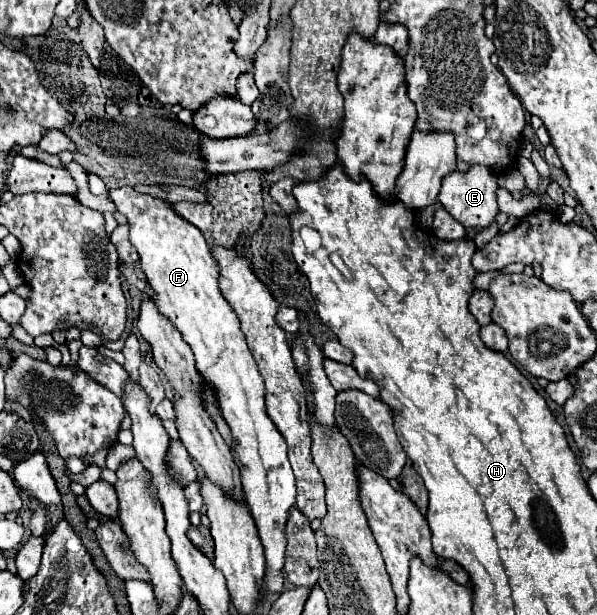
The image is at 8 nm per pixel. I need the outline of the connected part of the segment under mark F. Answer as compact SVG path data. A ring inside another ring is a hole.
M122 186L116 190L110 190L110 198L118 206L118 210L128 218L130 226L130 242L136 246L140 254L140 266L142 272L148 280L148 286L154 290L154 304L158 312L172 322L172 326L182 334L182 340L192 348L194 358L196 358L196 370L200 372L202 380L210 390L214 392L214 398L218 402L218 410L226 424L230 426L232 432L232 456L234 462L240 468L242 474L242 488L246 496L246 504L252 512L252 518L258 526L258 534L264 546L264 556L266 556L266 572L264 572L264 582L262 590L264 592L282 592L284 578L282 578L282 568L284 568L284 550L286 550L286 520L290 508L296 504L296 484L294 484L294 472L290 468L288 456L286 456L286 440L282 434L276 430L274 422L266 414L264 406L264 380L262 374L258 372L258 366L246 346L244 334L240 330L240 320L234 314L232 306L222 298L222 292L218 288L218 262L214 260L202 232L196 226L190 226L190 222L178 218L170 210L170 204L158 198L152 198L148 194L138 194L134 192L132 186Z

